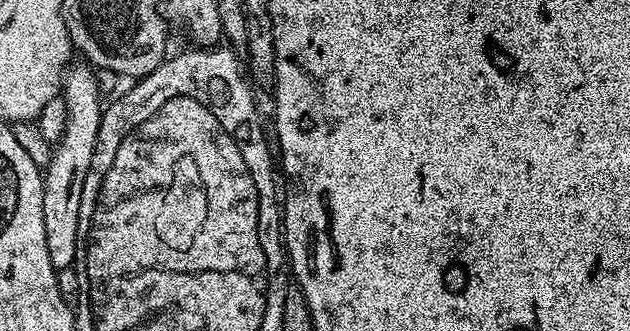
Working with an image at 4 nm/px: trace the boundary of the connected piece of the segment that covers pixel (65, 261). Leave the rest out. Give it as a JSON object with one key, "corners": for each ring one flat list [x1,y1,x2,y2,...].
{"corners":[[81,65,85,67,70,66,63,76,63,98,65,101,65,128,63,129,63,137,55,144,53,156,48,167,43,171,43,229,47,229,47,253,51,253,51,265,58,269,69,269,77,262,77,238,79,237,79,205,83,197,83,185,87,181,87,173,91,169,91,157,95,153,95,145,97,144,97,134,99,133,99,125,101,124,101,113,103,110,103,96,97,85,97,77,94,68,89,65]]}

